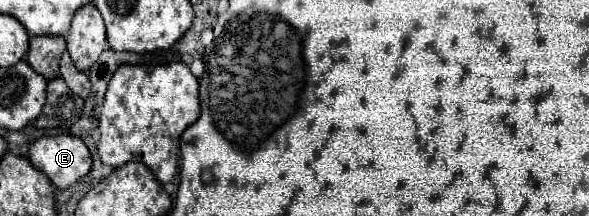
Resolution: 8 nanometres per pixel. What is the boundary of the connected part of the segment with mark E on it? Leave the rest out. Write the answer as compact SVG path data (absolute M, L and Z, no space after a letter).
M41 137L29 147L29 161L49 175L57 189L67 189L91 171L91 153L79 137Z

